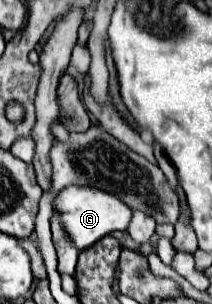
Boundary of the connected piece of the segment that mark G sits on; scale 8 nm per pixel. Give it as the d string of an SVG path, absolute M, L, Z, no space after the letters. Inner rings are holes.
M67 186L61 190L55 198L55 210L59 212L65 234L79 252L111 232L125 232L131 222L131 210L117 196L89 186Z

